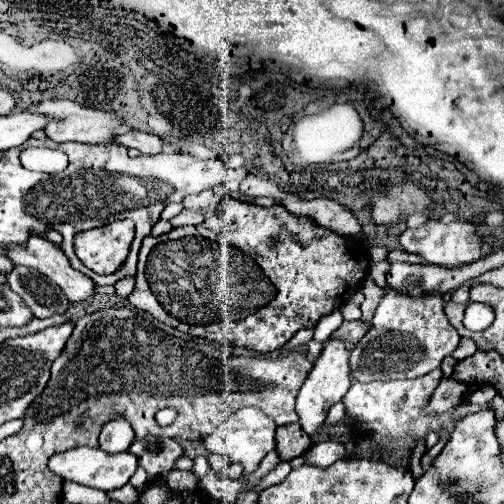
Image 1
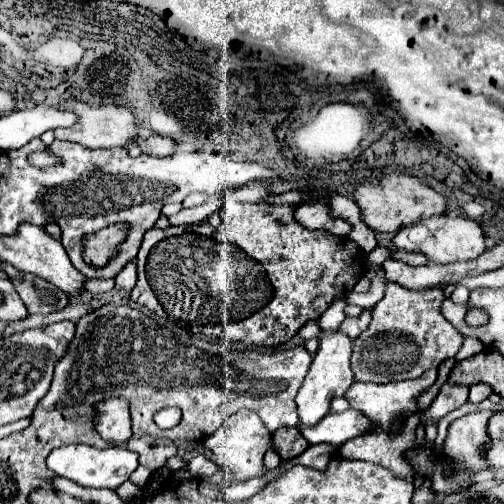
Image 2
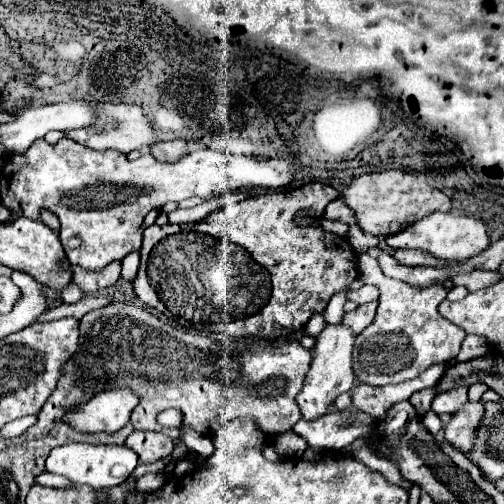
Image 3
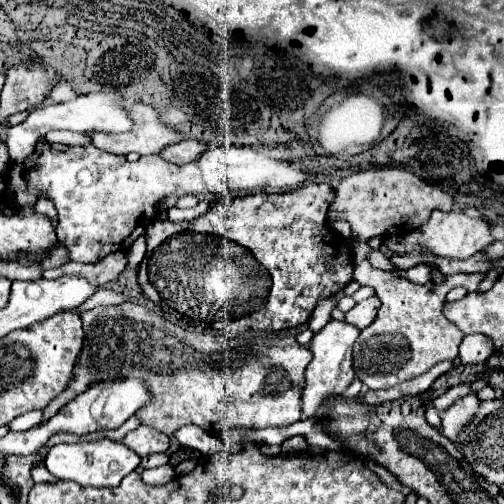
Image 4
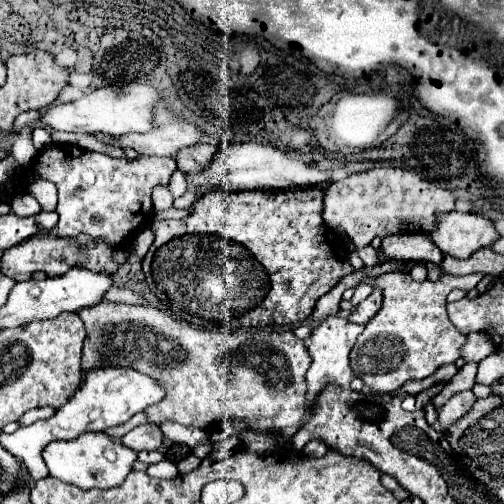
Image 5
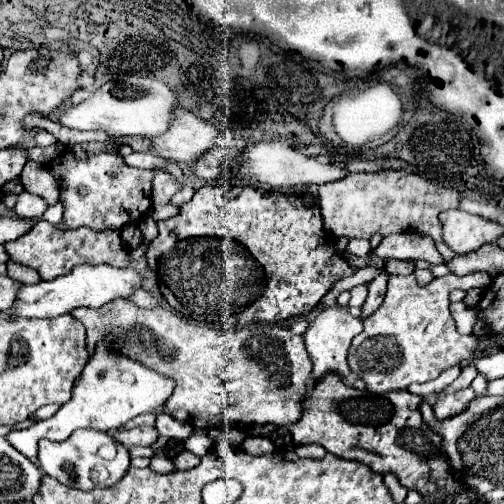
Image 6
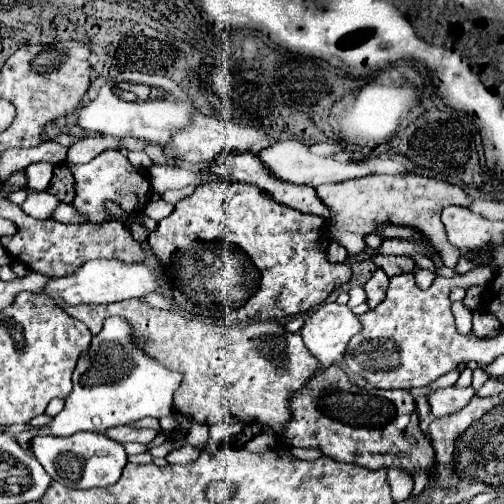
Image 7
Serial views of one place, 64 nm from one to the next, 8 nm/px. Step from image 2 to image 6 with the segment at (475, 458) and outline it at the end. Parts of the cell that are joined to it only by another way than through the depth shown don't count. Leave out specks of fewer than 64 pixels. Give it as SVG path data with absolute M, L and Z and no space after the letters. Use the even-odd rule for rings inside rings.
M464 388L464 390L456 390L452 394L444 394L442 398L436 398L436 404L432 406L436 418L438 420L444 420L444 418L450 418L450 416L460 414L470 404L470 400L474 396L476 394L474 394L472 388Z

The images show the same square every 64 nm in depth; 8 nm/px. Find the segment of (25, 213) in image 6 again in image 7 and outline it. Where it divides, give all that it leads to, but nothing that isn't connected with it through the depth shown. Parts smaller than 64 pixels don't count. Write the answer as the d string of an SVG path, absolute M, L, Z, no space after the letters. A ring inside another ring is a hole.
M30 192L28 200L20 206L26 214L30 214L32 218L50 218L56 208L56 204L60 204L60 200L52 194L46 194L46 192Z

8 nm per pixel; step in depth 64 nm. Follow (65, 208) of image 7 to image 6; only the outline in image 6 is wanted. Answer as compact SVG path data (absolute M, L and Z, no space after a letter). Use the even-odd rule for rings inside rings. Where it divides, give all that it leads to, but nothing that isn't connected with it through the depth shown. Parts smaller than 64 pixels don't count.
M56 202L54 206L50 206L46 212L44 212L44 216L42 216L44 220L48 220L50 224L56 224L56 226L60 226L62 222L64 222L64 204L62 202Z

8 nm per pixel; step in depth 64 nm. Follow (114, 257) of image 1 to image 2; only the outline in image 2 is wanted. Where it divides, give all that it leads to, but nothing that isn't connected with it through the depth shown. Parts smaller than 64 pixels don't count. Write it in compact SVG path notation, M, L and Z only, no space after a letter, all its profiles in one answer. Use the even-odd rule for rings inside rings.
M112 226L100 230L96 236L88 236L84 260L88 260L92 266L104 266L104 262L114 256L118 242L124 240L124 228L126 226Z

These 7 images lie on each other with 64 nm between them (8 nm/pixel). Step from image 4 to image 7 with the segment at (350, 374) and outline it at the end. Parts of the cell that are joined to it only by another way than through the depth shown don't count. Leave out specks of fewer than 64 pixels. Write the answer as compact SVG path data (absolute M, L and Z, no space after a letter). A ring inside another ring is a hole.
M324 302L304 322L300 334L312 356L318 358L322 368L340 364L348 340L360 332L358 316L336 302Z

